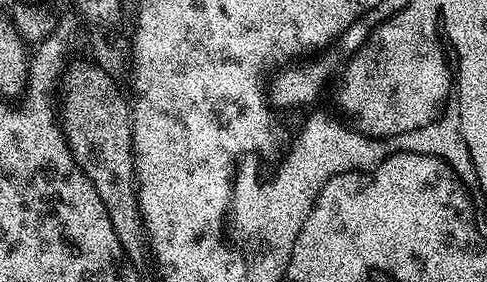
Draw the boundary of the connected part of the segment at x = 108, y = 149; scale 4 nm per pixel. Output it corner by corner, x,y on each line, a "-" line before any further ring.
89,59
78,60
69,65
60,77
60,96
56,104
56,116
60,121
62,137
70,147
76,166
92,182
108,218
116,230
116,238
126,251
126,257
135,266
148,256
147,238
142,227
142,216
138,209
136,181
134,179
134,147
130,126
131,101
122,97
119,81
109,77
104,70

